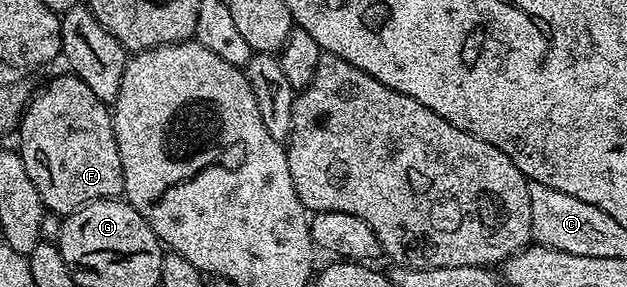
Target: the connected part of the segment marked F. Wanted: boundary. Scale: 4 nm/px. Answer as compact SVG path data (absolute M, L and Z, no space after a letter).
M64 71L36 98L27 102L20 118L18 152L26 163L26 175L38 187L47 212L67 215L78 212L91 201L124 197L122 159L114 139L109 106L82 79Z

